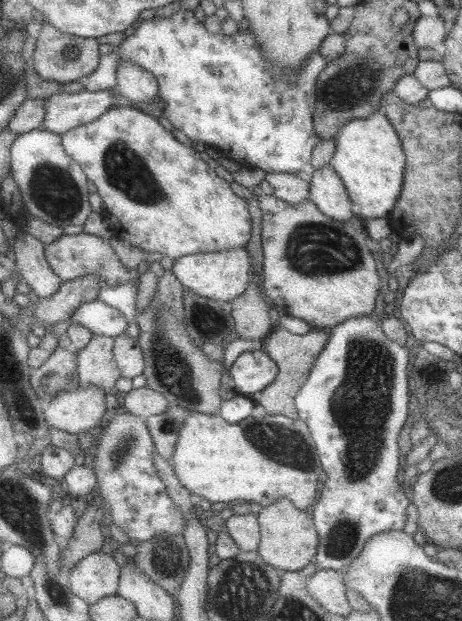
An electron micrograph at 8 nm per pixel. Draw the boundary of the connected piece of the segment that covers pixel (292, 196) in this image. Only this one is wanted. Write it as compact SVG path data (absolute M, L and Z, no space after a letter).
M266 172L265 180L273 187L273 195L287 203L301 203L310 199L310 184L295 174Z

